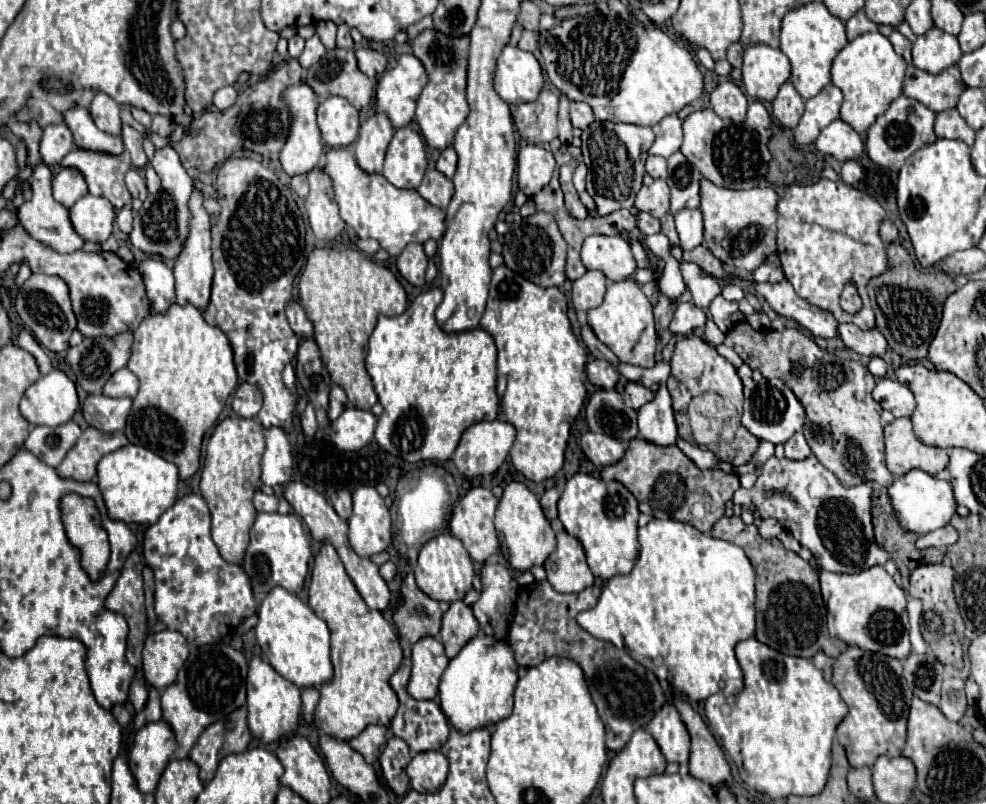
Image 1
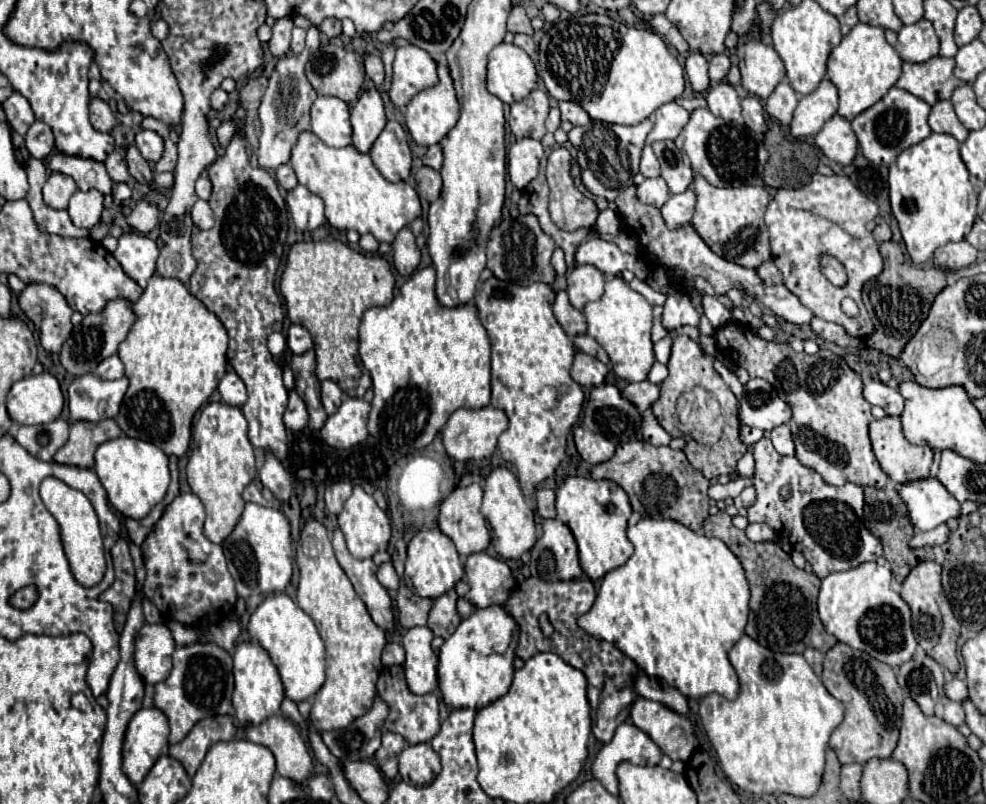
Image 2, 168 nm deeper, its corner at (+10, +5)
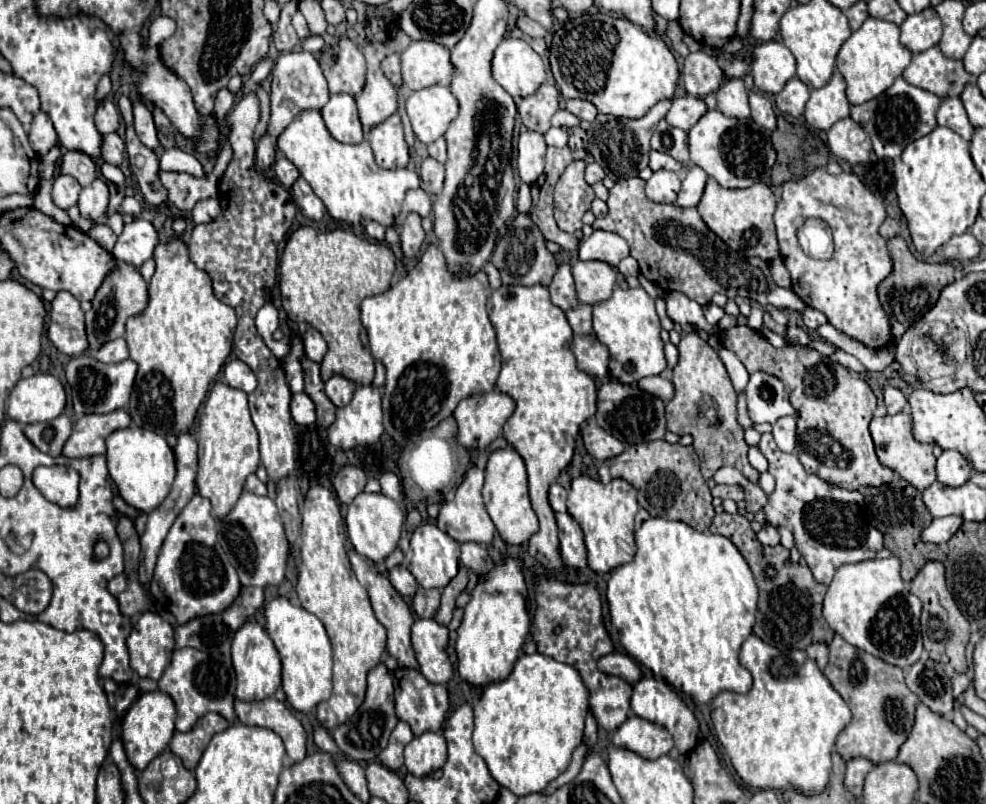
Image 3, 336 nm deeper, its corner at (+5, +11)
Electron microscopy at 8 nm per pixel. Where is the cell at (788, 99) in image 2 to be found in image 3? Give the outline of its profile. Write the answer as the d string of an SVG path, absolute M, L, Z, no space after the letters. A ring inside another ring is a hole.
M792 77L784 85L784 89L776 95L776 107L782 113L788 113L792 117L798 117L798 115L802 115L808 97L810 97L810 89L798 77Z

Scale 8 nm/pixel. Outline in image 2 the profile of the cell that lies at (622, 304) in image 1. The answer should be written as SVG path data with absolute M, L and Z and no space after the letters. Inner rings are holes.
M613 277L605 283L603 297L585 305L583 315L587 319L587 333L607 351L613 373L629 383L645 381L651 365L655 363L651 341L653 307L645 301L645 297L633 291L621 277Z

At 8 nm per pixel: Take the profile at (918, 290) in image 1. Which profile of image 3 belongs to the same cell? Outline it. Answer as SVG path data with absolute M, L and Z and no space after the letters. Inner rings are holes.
M900 235L888 239L888 251L890 251L894 267L892 267L890 277L886 277L878 285L878 299L882 303L884 313L890 319L892 341L898 343L900 337L906 333L906 329L910 329L916 321L920 321L932 309L932 305L938 301L940 291L954 281L954 267L950 263L924 263L924 261L918 261L910 253L906 241Z

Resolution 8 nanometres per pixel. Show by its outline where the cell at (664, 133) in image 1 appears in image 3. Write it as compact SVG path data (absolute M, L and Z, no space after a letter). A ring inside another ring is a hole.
M676 97L672 99L672 107L666 115L666 121L678 129L688 131L704 113L708 111L708 107L704 105L704 101L700 97Z

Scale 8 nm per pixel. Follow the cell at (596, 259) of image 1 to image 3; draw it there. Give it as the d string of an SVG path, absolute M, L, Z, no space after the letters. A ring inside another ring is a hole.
M594 231L590 237L580 241L580 259L582 261L604 261L612 267L616 267L624 257L630 255L628 243L618 237L616 233L608 231Z

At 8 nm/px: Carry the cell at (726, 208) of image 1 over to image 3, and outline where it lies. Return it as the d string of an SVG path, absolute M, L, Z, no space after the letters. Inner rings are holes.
M712 177L708 179L704 195L698 203L698 213L702 215L706 225L730 249L746 257L760 257L764 261L770 261L780 255L776 227L772 221L774 209L776 209L776 199L766 183L754 183L752 187L746 187L746 189L726 189L726 187L720 187Z

